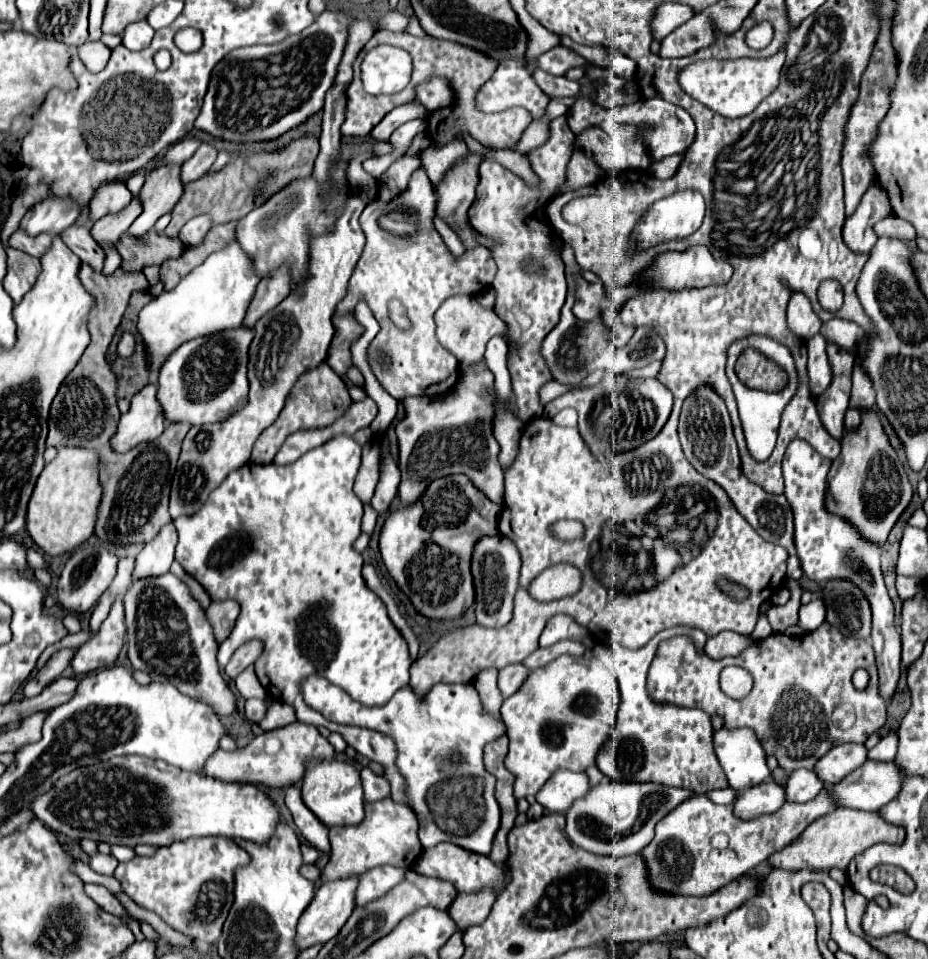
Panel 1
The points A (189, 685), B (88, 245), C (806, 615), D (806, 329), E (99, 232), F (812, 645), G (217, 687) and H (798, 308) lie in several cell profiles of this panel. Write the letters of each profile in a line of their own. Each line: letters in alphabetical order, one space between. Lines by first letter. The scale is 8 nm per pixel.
A G
B
C
D H
E
F

